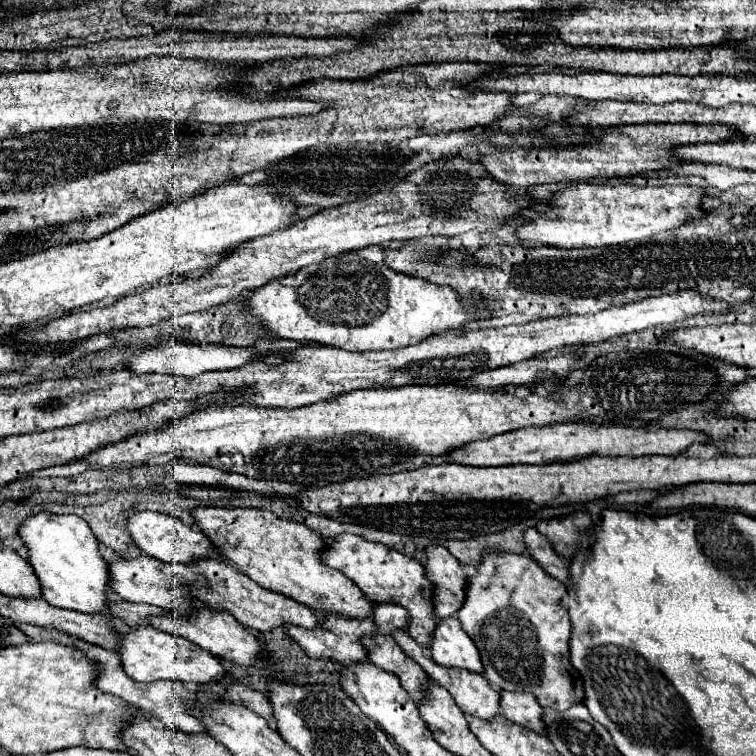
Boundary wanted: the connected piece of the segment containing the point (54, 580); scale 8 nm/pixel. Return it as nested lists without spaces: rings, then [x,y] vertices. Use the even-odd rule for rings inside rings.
[[[39,513],[21,525],[19,537],[29,549],[29,563],[41,579],[47,603],[87,615],[109,611],[109,563],[101,555],[97,537],[81,517]]]

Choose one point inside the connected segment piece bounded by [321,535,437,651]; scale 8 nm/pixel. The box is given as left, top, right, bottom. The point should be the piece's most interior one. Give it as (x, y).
(386, 576)

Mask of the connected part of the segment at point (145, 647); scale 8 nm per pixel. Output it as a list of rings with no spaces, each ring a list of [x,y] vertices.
[[[151,625],[137,627],[131,635],[121,635],[123,645],[121,645],[121,663],[125,667],[125,673],[141,683],[153,683],[161,679],[173,679],[181,683],[195,683],[195,685],[205,685],[205,683],[221,683],[229,679],[229,671],[225,671],[223,663],[211,655],[209,651],[197,647],[189,639],[183,639],[181,635],[159,631]]]

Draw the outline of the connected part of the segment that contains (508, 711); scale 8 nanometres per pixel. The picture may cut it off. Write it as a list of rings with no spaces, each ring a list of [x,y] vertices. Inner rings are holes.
[[[501,691],[501,715],[505,715],[505,719],[509,719],[511,723],[545,735],[547,725],[543,721],[543,707],[537,699],[533,699],[533,695]]]

